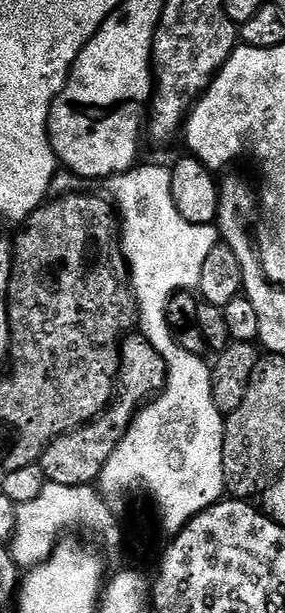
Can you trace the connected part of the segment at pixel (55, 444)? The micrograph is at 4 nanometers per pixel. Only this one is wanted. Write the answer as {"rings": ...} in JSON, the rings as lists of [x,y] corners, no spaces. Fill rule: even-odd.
{"rings":[[[132,331],[125,336],[120,346],[120,375],[118,378],[118,396],[100,416],[95,417],[87,425],[71,429],[61,437],[56,437],[48,444],[46,451],[38,462],[44,469],[49,482],[75,485],[89,485],[99,482],[100,472],[106,467],[110,455],[114,454],[119,443],[128,434],[129,427],[136,420],[138,410],[145,403],[153,400],[164,390],[168,381],[168,365],[154,351],[154,347],[146,340],[143,333]]]}

